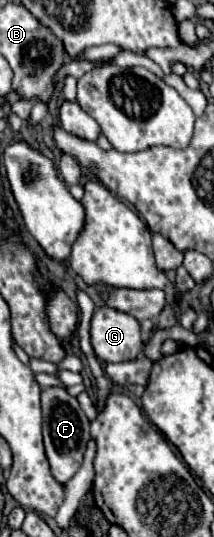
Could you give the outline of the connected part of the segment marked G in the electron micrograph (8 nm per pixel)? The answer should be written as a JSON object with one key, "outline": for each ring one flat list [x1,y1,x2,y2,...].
{"outline":[[102,306,94,312,90,338,100,362,134,360,144,346,140,322,110,306]]}

